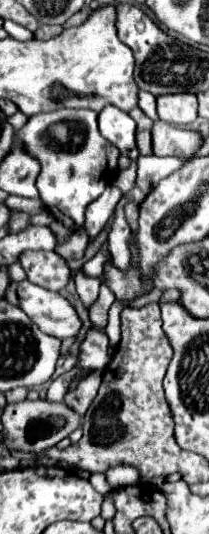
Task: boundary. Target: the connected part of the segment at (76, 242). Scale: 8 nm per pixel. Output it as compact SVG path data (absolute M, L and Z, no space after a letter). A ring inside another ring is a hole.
M80 228L80 230L76 230L64 244L60 244L60 246L56 248L56 252L58 252L66 262L70 262L70 260L80 260L80 258L84 258L88 240L90 240L90 236L86 234L84 228Z

